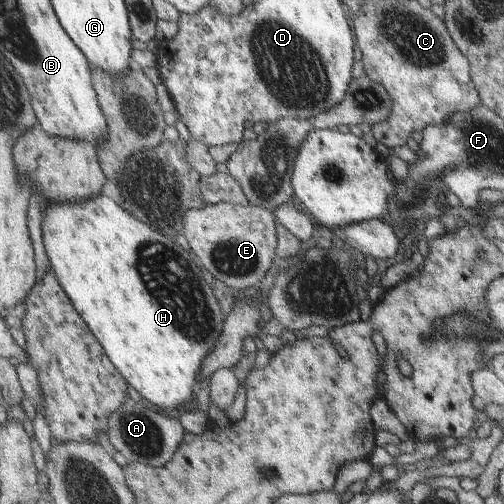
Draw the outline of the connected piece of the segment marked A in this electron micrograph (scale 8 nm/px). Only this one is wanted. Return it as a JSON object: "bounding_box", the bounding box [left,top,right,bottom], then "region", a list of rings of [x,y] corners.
{"bounding_box":[108,397,186,467],"region":[[[127,397],[121,408],[112,412],[108,418],[108,436],[112,438],[111,443],[129,462],[154,467],[168,465],[183,442],[186,430],[180,419],[161,414],[155,407],[147,400],[135,401]]]}

